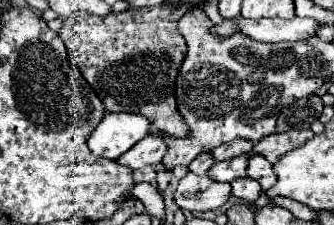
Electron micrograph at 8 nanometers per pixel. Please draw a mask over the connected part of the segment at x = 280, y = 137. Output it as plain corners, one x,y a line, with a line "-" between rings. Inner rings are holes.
290,129
286,133
274,133
266,139
260,139
258,143
254,143
252,151
264,155
270,163
276,163
288,151
304,145
312,135
314,135
312,129

